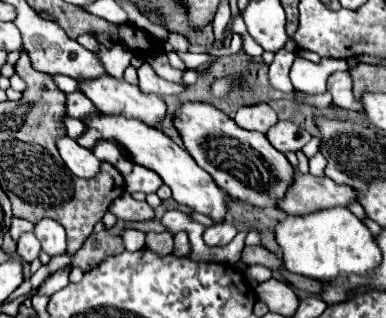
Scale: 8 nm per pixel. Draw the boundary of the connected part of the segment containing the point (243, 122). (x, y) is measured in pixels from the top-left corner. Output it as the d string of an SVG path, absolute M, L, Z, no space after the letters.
M260 104L260 106L244 106L238 110L234 122L238 126L242 126L244 130L256 130L266 134L270 130L270 126L276 124L276 112L268 106L268 104Z

